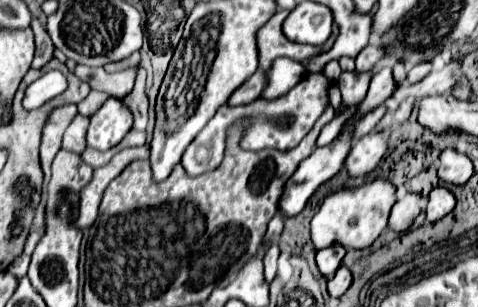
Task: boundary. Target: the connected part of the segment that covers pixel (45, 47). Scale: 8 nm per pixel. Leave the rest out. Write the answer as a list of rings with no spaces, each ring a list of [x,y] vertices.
[[[32,17],[30,27],[34,31],[34,41],[36,41],[36,57],[34,57],[32,67],[42,67],[44,63],[48,63],[52,59],[54,43],[52,43],[50,35],[46,33],[46,29],[40,25],[40,21],[36,17]]]

